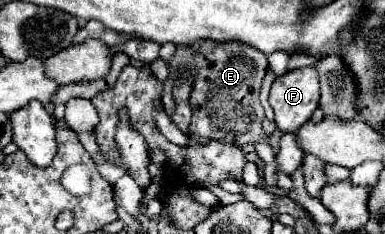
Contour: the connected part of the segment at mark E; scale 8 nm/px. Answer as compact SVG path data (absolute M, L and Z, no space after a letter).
M201 39L193 45L177 45L175 55L167 61L169 77L163 83L163 107L165 113L173 113L175 103L171 95L171 87L175 83L177 71L181 67L195 69L193 83L193 121L189 125L189 137L205 145L207 141L221 141L235 147L243 147L245 143L255 143L263 139L261 121L265 117L263 107L259 103L261 81L267 73L267 55L251 45L241 41L211 41Z

